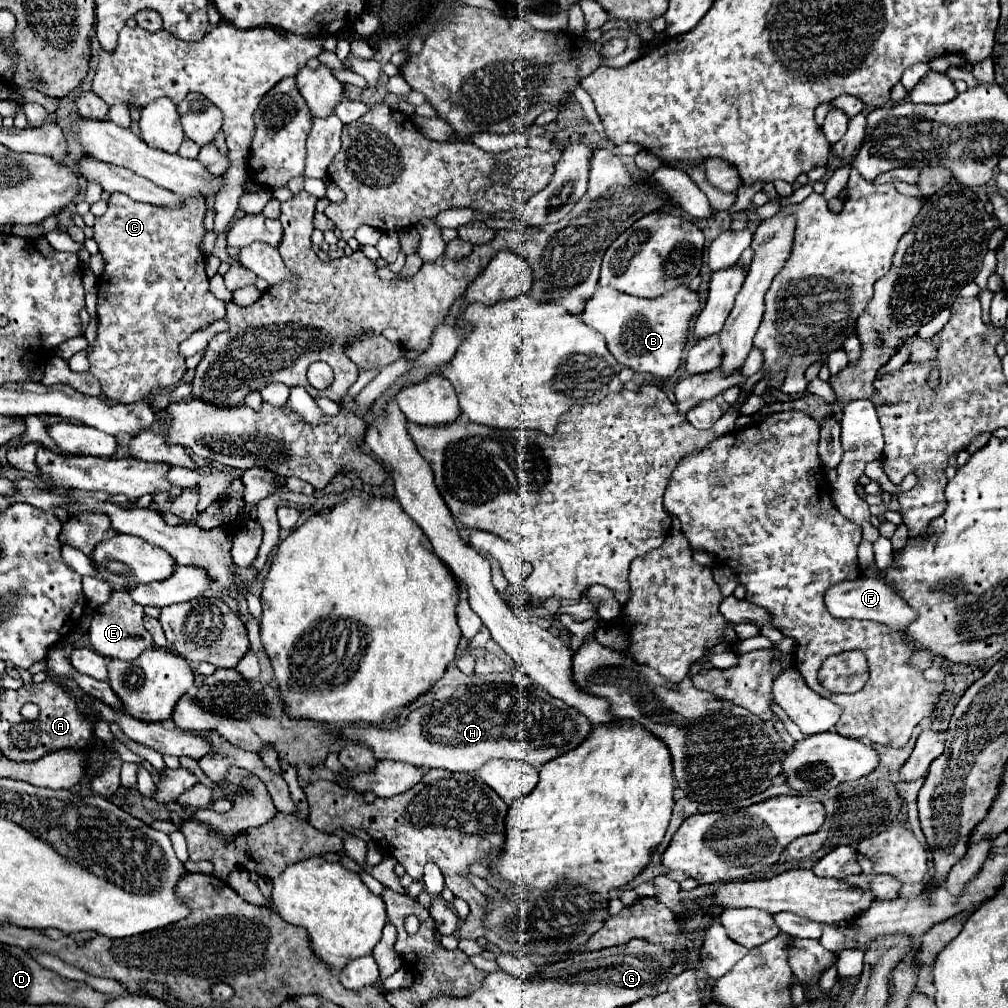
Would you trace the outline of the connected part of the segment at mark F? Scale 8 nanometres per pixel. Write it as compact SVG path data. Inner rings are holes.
M880 575L860 577L854 581L844 581L844 583L830 587L828 595L826 595L826 607L834 617L868 619L868 621L884 623L896 631L904 631L910 623L914 623L918 619L918 613L908 603L904 603L904 599Z

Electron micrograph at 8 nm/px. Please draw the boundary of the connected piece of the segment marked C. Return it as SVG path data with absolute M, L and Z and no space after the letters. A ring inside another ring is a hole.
M112 193L110 201L108 201L108 211L96 219L94 223L94 239L100 247L100 253L106 261L106 269L104 273L98 277L98 303L96 303L96 313L98 313L98 329L96 329L96 341L92 343L92 349L88 351L88 361L90 361L90 373L100 381L102 385L102 393L110 399L118 399L122 403L136 403L142 401L146 395L158 395L160 391L172 389L174 385L178 385L186 373L186 359L180 355L178 347L184 339L188 339L196 329L204 329L210 323L224 319L226 315L226 305L222 301L218 301L212 293L210 293L210 281L206 277L204 271L204 253L200 251L200 239L204 237L204 227L202 227L202 219L204 219L204 199L188 199L186 205L178 211L168 211L166 207L152 207L148 203L140 203L130 199L124 193Z

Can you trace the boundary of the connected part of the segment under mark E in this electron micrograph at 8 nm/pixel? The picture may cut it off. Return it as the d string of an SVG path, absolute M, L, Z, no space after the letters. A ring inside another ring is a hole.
M114 591L112 599L106 605L100 605L92 617L92 623L88 629L92 647L104 657L122 659L122 661L136 659L142 651L152 647L152 635L144 629L142 617L144 617L144 607L134 603L128 591Z

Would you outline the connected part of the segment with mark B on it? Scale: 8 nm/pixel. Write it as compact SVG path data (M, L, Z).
M680 285L670 293L654 299L632 297L614 287L598 287L584 305L582 321L590 323L592 329L604 335L608 351L618 359L620 365L632 371L650 373L656 379L668 379L680 367L682 351L688 341L690 321L698 307L698 291L690 289L688 285Z

